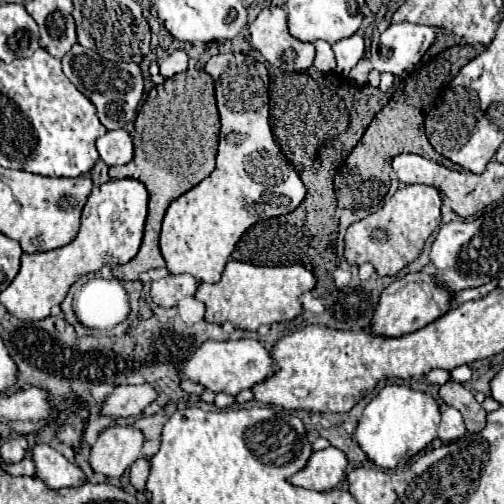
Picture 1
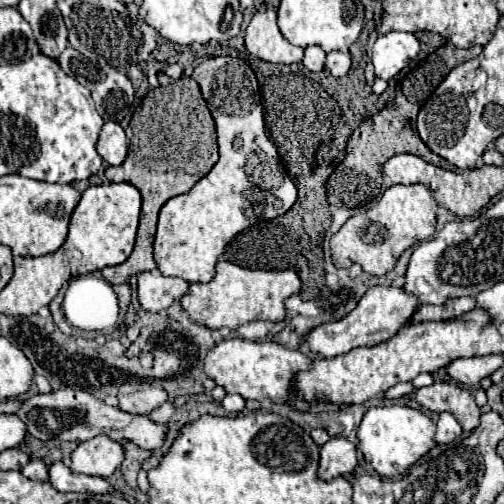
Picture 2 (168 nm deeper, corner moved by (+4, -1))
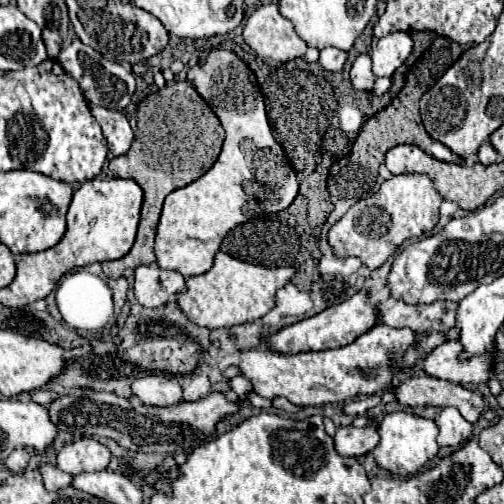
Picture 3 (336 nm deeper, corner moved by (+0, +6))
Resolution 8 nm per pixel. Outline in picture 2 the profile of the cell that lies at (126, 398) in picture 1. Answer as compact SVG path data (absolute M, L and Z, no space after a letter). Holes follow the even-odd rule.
M131 381L123 383L117 393L119 409L131 415L147 415L167 401L167 393L149 381Z

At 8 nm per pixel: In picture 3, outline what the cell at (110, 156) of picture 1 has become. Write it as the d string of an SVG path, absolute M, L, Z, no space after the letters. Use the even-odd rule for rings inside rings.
M89 104L89 108L91 108L91 114L97 118L97 122L103 128L103 136L107 140L109 150L115 156L125 154L133 142L133 130L131 130L125 114L121 114L119 110L99 108L95 104Z

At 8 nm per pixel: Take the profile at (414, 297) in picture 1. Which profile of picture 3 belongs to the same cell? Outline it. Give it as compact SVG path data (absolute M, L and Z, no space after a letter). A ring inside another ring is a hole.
M357 292L355 296L351 296L349 300L337 304L337 306L331 306L331 308L311 316L311 318L305 318L301 322L295 322L295 324L281 328L273 336L267 336L265 344L273 352L287 352L287 354L299 354L299 352L307 352L307 350L341 348L345 344L351 344L355 338L359 338L363 332L367 332L375 324L377 324L375 306L371 306L369 296L365 292Z

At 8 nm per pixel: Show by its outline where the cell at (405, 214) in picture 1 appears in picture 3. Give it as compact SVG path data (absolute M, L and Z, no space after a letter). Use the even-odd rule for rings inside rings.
M399 174L391 176L385 180L379 188L369 198L363 198L355 202L345 216L331 226L327 232L329 246L335 256L347 258L347 256L357 256L361 262L369 268L375 270L379 268L407 238L413 236L423 236L425 232L431 232L437 222L439 222L439 206L441 206L441 196L435 190L431 178L427 174Z

